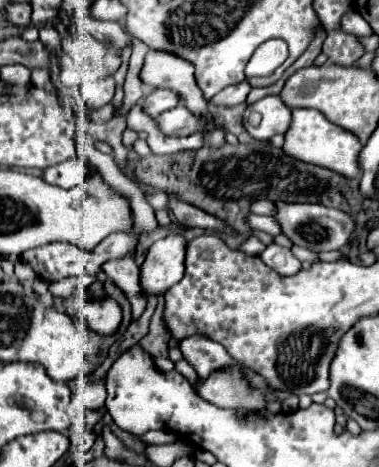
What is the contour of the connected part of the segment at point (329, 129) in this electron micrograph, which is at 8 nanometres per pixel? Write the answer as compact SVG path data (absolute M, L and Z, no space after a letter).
M293 110L293 122L285 134L283 150L297 160L335 170L345 178L359 178L359 152L363 150L363 144L359 144L359 138L355 138L351 132L339 128L337 124L331 124L319 110Z

